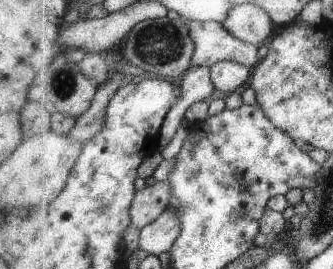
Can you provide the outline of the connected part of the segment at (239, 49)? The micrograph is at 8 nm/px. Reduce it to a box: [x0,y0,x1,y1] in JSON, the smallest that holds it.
[190,21,262,70]

